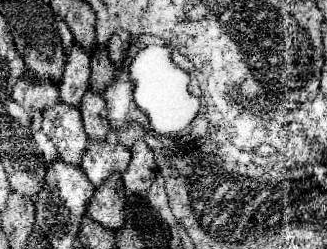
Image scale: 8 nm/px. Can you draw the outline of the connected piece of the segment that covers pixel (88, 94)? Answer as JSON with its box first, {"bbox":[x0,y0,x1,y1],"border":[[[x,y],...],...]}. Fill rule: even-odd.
{"bbox":[79,87,109,139],"border":[[[89,87],[85,91],[85,97],[81,99],[79,109],[81,109],[89,139],[105,139],[109,131],[109,123],[107,123],[107,109],[105,109],[103,95]]]}

